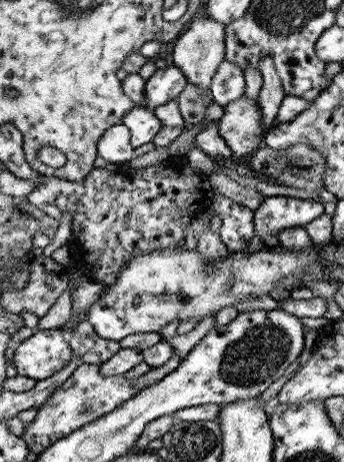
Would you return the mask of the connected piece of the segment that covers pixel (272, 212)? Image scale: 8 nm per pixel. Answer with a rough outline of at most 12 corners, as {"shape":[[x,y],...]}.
{"shape":[[265,197],[254,211],[258,239],[305,226],[323,202]]}

